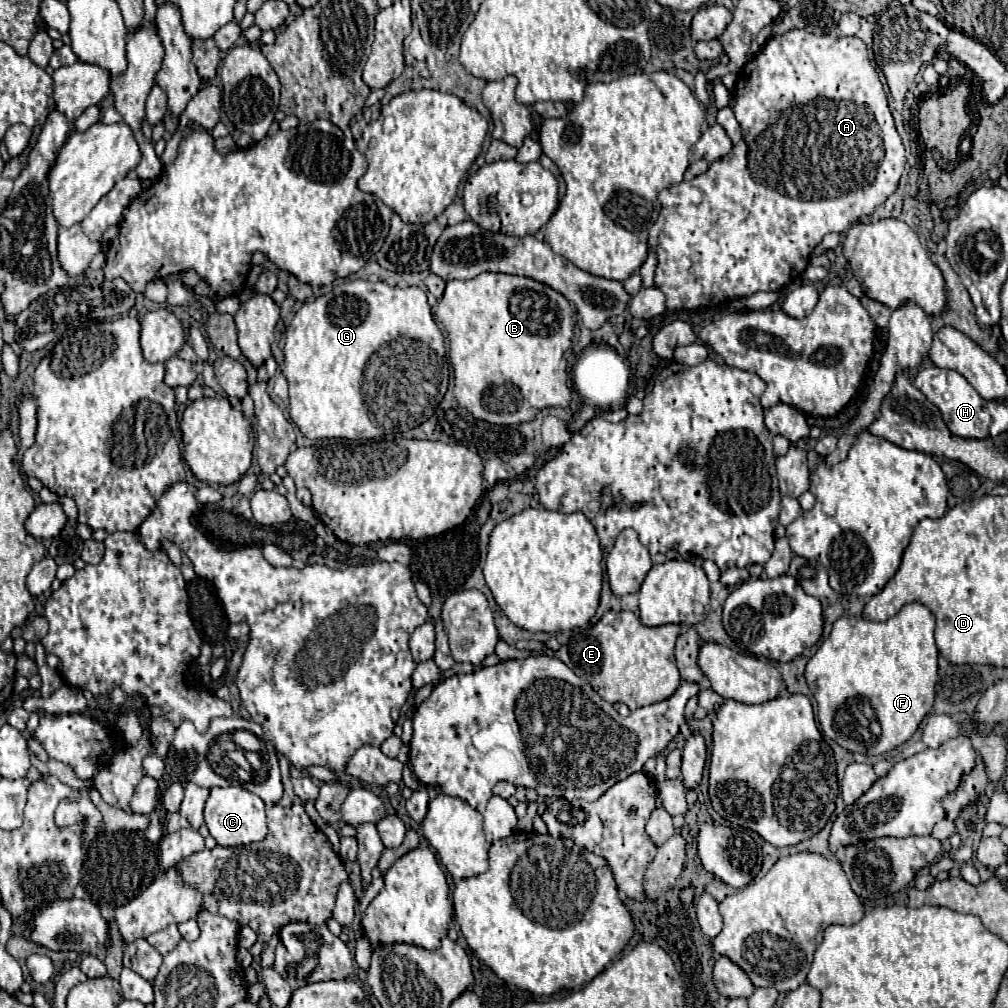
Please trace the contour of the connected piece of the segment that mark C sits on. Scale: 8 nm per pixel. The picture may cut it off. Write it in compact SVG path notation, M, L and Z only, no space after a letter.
M239 786L211 788L211 796L205 802L205 824L219 846L247 846L263 840L267 834L263 800Z

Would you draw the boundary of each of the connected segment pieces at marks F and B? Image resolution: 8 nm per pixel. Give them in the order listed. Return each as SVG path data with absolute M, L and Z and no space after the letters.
M911 602L901 612L885 622L867 620L863 616L841 616L831 630L831 636L817 648L815 656L807 662L807 686L817 700L817 718L825 738L835 740L851 752L869 756L885 754L905 740L909 740L919 722L931 712L937 682L937 644L935 644L935 616L933 612Z
M483 272L473 280L447 282L435 316L441 320L449 336L449 360L455 372L455 398L475 418L491 424L513 426L535 420L535 416L545 408L569 406L571 392L567 388L565 352L573 346L577 312L563 294L525 276Z

